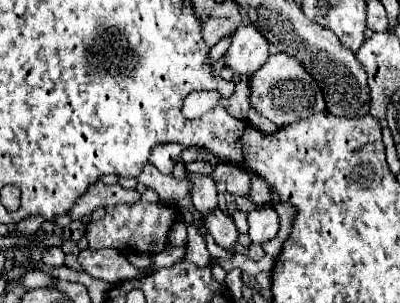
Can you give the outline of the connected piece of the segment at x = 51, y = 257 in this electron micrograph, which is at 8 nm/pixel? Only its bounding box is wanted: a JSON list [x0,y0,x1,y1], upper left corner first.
[41,247,65,267]

